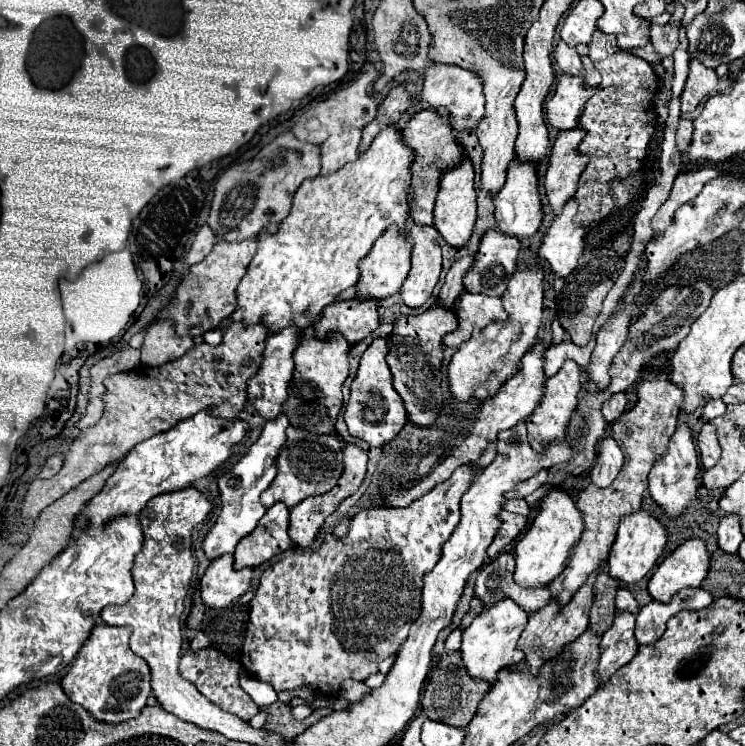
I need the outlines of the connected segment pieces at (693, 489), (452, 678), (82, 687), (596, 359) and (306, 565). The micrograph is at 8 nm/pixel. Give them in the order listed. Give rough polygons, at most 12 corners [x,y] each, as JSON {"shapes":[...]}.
{"shapes":[[[679,426],[649,472],[649,494],[677,520],[697,496],[699,460]],[[459,652],[431,670],[421,708],[455,728],[471,722],[489,692],[459,664]],[[97,624],[61,680],[95,720],[137,718],[151,672],[123,626]],[[631,306],[601,328],[591,356],[589,380],[609,384],[611,358],[627,338]],[[469,464],[283,554],[241,666],[337,696],[421,614]]]}

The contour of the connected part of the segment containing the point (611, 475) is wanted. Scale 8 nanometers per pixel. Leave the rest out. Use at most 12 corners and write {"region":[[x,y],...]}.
{"region":[[613,438],[599,442],[591,470],[597,488],[609,488],[623,466],[623,452]]}

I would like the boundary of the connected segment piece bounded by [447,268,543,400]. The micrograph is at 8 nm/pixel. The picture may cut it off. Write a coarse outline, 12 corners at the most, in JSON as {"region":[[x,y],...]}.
{"region":[[519,270],[505,320],[463,342],[449,364],[459,400],[491,398],[537,336],[543,270]]}

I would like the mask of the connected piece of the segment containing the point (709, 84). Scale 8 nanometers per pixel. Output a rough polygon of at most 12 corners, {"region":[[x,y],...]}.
{"region":[[691,60],[681,112],[693,112],[717,86],[713,68]]}

